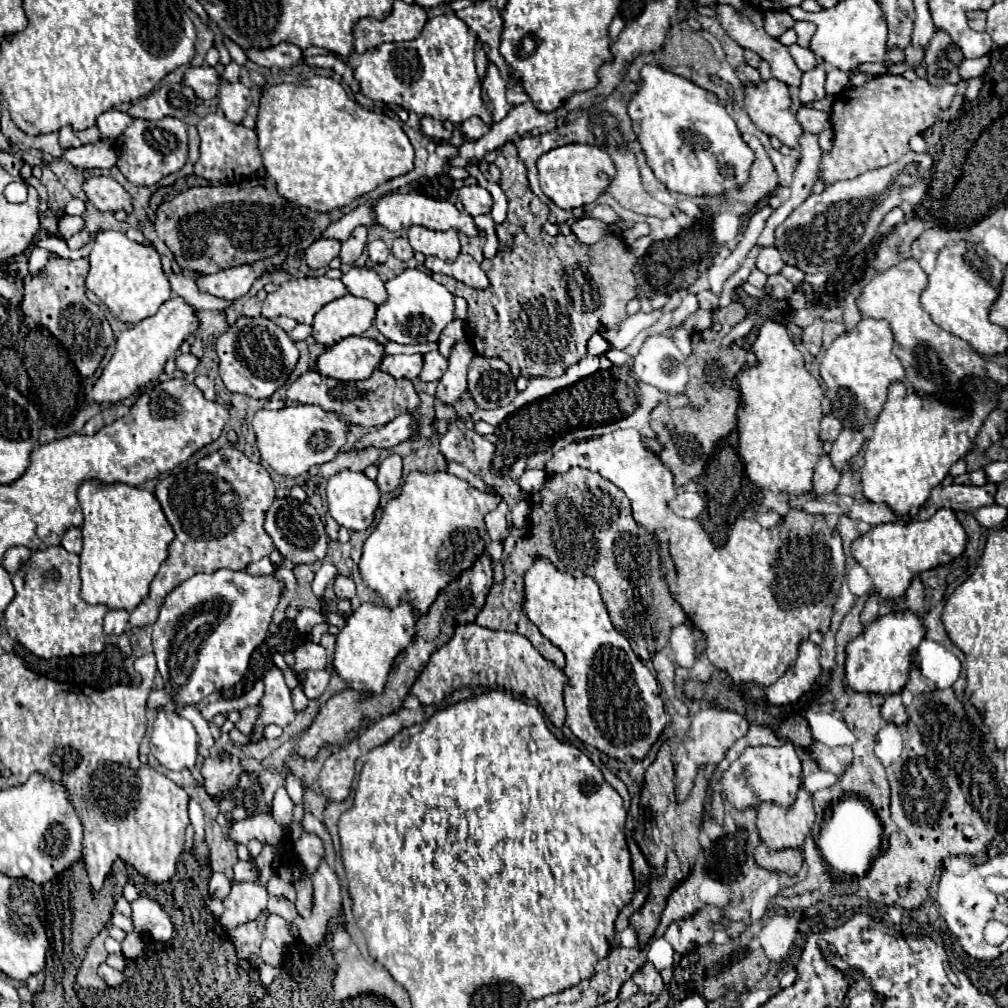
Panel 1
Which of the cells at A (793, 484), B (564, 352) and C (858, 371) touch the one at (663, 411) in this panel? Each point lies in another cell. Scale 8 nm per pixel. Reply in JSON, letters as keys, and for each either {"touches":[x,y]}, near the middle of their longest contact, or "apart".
{"A":{"touches":[737,383]},"B":"apart","C":"apart"}

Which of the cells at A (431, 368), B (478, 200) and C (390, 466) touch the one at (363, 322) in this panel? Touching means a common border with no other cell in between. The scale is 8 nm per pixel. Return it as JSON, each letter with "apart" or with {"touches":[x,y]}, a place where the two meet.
{"A":"apart","B":"apart","C":"apart"}

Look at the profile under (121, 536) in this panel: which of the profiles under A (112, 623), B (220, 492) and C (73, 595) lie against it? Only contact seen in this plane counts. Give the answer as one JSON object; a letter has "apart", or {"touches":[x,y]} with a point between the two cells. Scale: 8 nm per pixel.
{"A":{"touches":[119,608]},"B":{"touches":[167,548]},"C":{"touches":[80,588]}}

